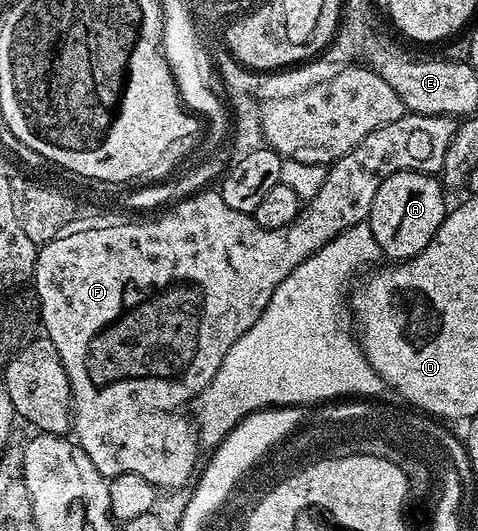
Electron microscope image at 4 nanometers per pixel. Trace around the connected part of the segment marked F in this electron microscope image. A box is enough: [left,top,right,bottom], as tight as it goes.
[36,113,458,489]

